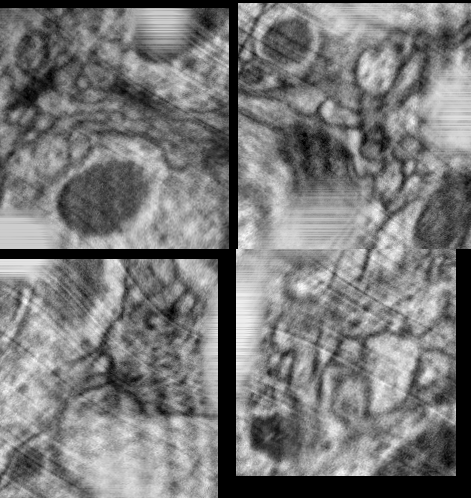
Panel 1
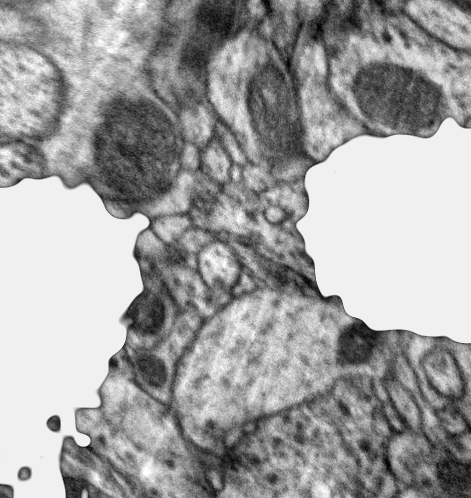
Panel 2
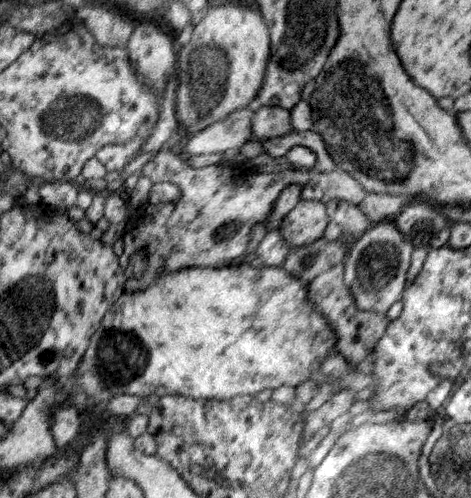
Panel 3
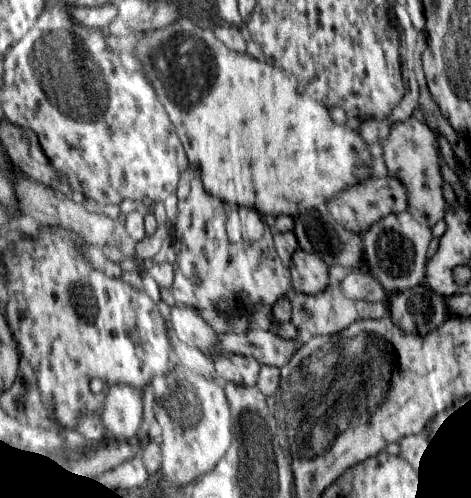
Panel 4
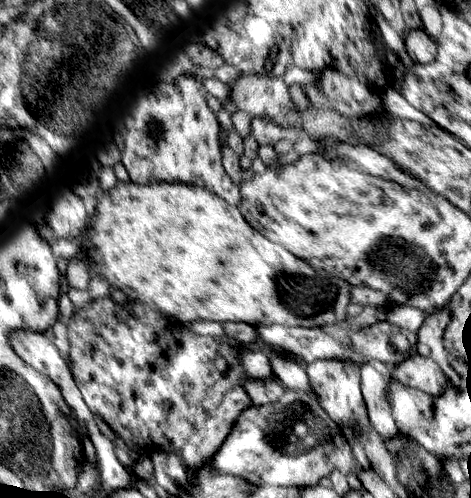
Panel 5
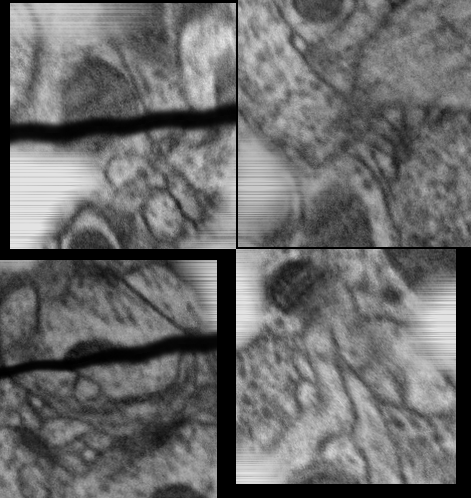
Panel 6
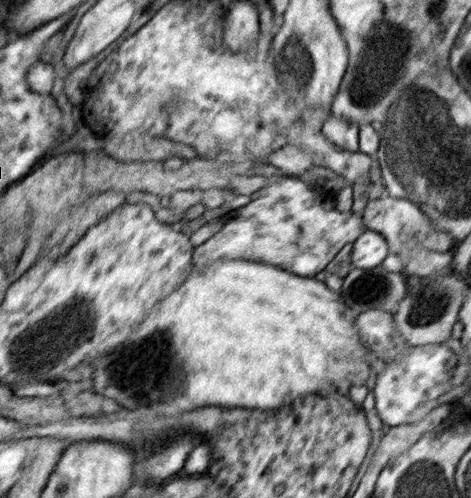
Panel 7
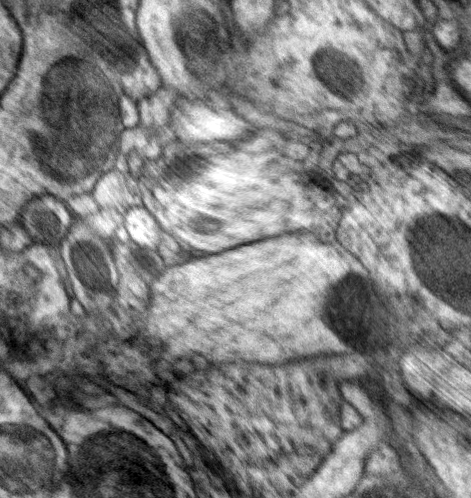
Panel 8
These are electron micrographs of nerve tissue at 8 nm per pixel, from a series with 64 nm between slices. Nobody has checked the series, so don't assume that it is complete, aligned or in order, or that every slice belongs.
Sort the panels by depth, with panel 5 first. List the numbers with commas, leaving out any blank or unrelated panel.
5, 7, 4, 8, 3, 6, 1, 2

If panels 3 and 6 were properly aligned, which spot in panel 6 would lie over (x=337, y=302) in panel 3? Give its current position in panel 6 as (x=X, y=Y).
(x=363, y=28)

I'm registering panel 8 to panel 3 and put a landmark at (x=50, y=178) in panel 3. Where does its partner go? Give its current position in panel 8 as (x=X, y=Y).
(x=386, y=133)

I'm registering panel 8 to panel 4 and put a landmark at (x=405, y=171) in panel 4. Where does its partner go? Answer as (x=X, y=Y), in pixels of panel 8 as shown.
(x=126, y=347)

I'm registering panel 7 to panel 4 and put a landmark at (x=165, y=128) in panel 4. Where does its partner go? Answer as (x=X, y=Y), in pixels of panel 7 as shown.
(x=155, y=302)

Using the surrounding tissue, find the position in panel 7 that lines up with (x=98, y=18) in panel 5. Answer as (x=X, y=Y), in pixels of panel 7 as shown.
(x=417, y=103)

